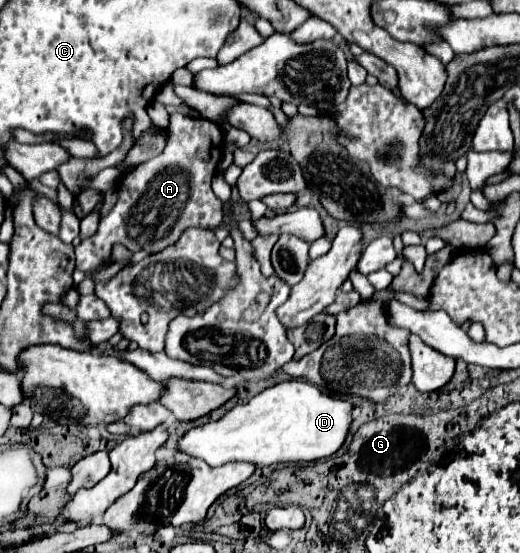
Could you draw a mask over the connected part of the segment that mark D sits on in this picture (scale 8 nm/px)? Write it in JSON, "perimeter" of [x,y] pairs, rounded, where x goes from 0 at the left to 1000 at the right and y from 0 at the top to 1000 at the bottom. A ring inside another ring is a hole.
{"perimeter":[[[587,687],[537,691],[475,731],[452,734],[425,759],[363,778],[344,810],[363,825],[394,832],[402,843],[437,835],[483,835],[517,843],[533,835],[598,835],[644,821],[675,774],[679,731],[667,720],[613,709],[610,698]]]}

